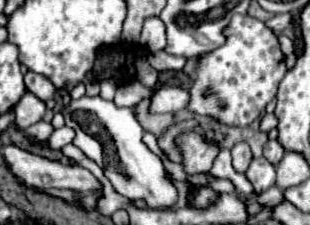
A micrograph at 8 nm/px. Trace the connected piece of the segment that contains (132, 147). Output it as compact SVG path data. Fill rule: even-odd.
M82 97L78 101L72 99L70 107L64 111L64 117L66 117L66 125L72 127L76 131L76 139L74 139L74 145L86 155L90 157L92 161L96 161L102 169L104 169L104 175L110 179L112 187L128 197L130 201L136 201L136 199L142 199L146 201L146 207L148 209L168 209L172 205L176 205L176 199L178 199L178 189L174 187L174 183L166 177L166 171L162 169L162 161L156 153L152 153L144 143L142 143L142 133L144 129L140 127L140 123L134 119L132 111L126 109L126 107L116 107L112 101L104 101L100 97ZM90 113L104 125L104 129L110 133L110 137L114 139L114 145L116 145L116 151L118 151L118 159L120 159L120 165L122 165L122 171L118 173L116 169L108 169L104 165L104 159L102 159L102 145L100 141L88 131L90 129Z

